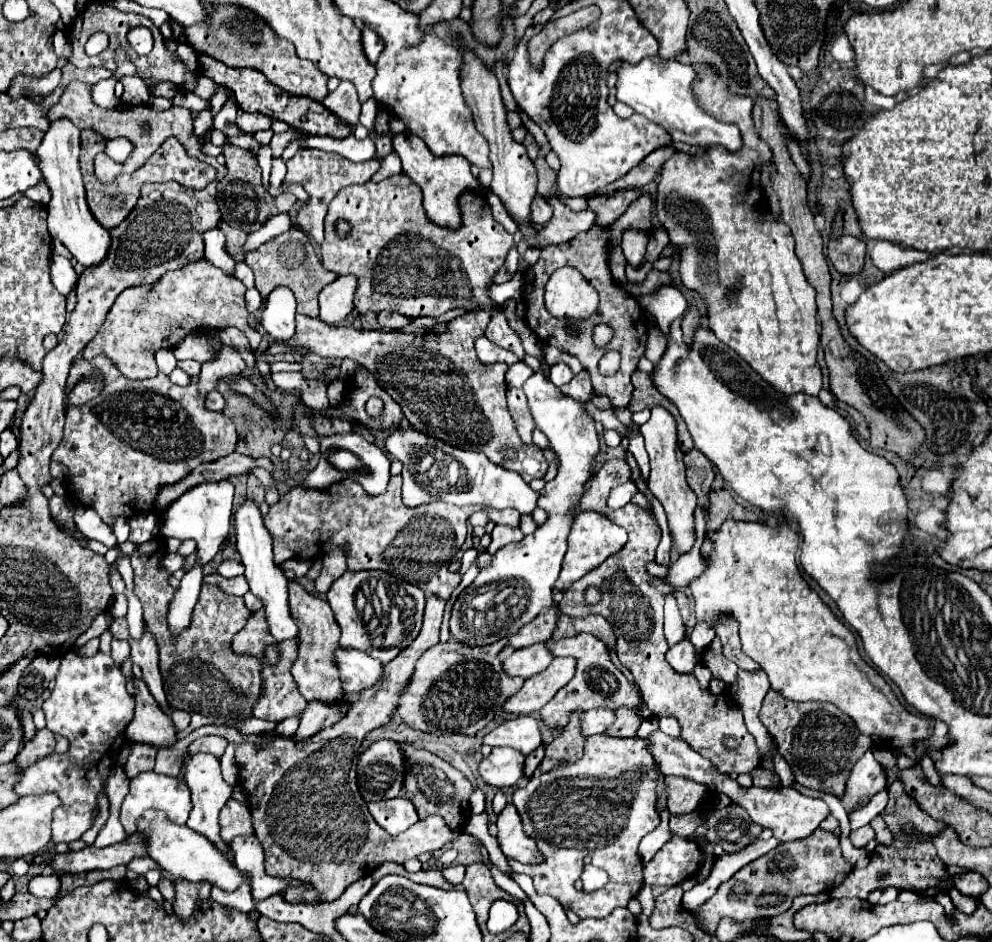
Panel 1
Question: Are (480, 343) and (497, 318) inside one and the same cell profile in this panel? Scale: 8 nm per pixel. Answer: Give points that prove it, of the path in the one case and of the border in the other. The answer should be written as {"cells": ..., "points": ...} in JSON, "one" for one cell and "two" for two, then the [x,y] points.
{"cells":"two","points":[[485,335],[492,343],[515,353],[519,360]]}

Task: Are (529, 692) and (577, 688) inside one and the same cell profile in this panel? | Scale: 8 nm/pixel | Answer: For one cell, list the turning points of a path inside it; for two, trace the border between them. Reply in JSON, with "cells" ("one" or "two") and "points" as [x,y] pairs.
{"cells":"two","points":[[538,714],[539,710],[546,703],[549,703],[554,698],[554,695],[562,687],[565,687],[576,674],[576,659],[574,657],[555,657]]}

